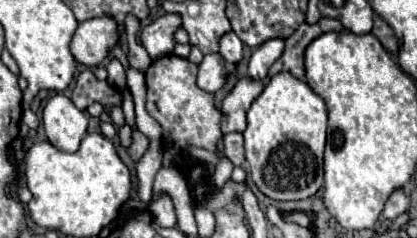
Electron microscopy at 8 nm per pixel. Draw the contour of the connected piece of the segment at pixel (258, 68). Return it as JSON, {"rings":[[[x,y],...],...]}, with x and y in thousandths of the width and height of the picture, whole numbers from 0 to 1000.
{"rings":[[[655,160],[655,168],[626,185],[607,218],[607,235],[597,252],[597,319],[602,328],[635,328],[640,303],[645,303],[645,286],[655,277],[655,261],[674,235],[679,193],[683,193],[679,160]]]}

